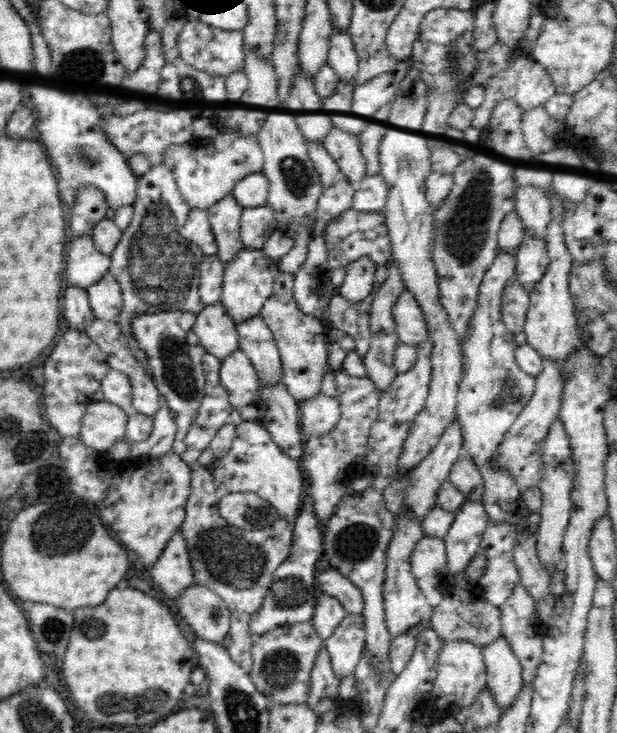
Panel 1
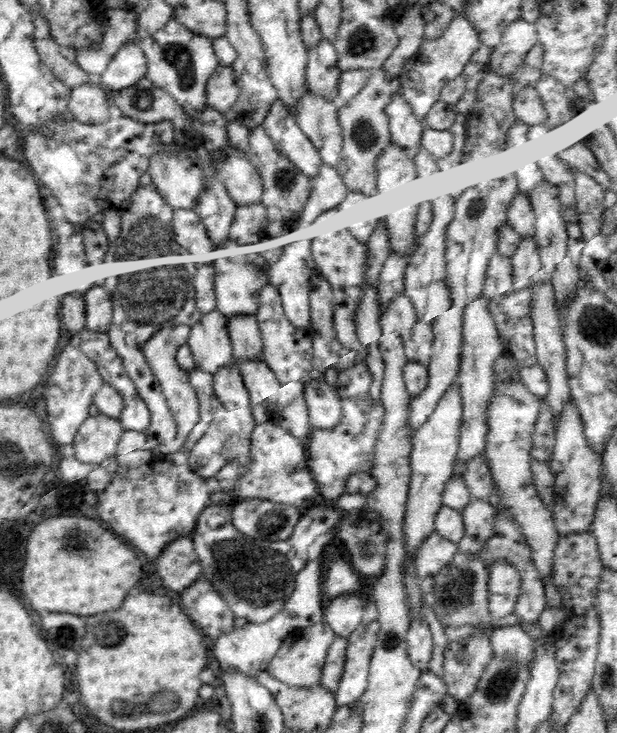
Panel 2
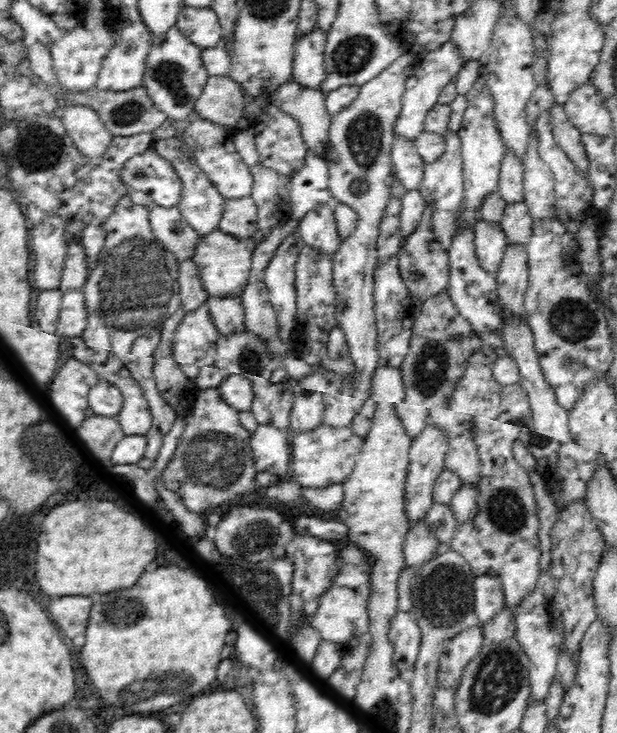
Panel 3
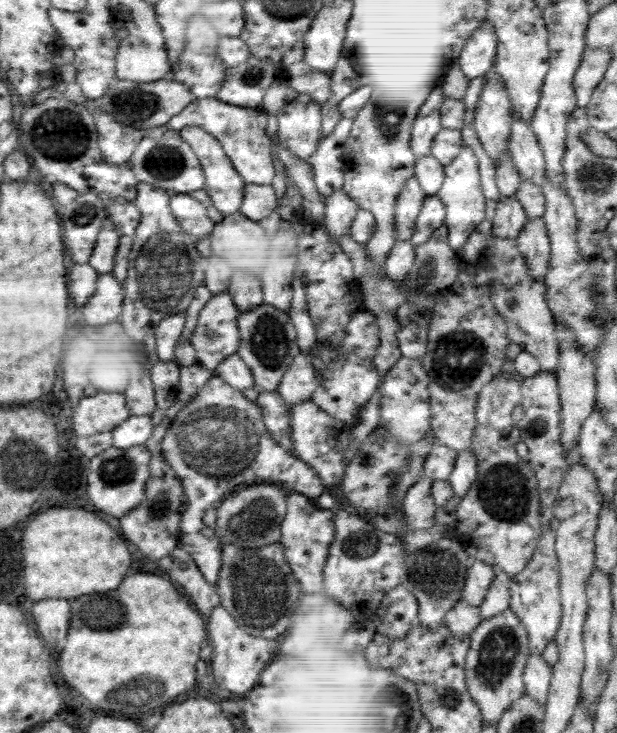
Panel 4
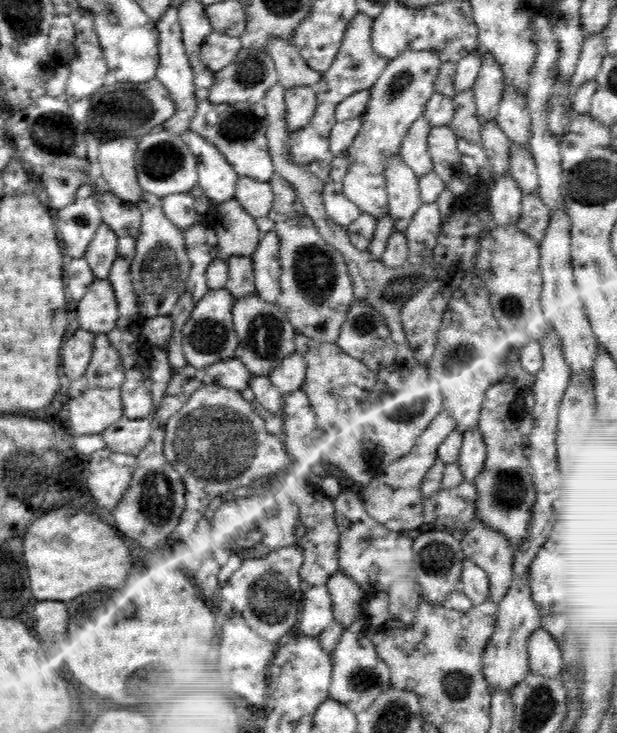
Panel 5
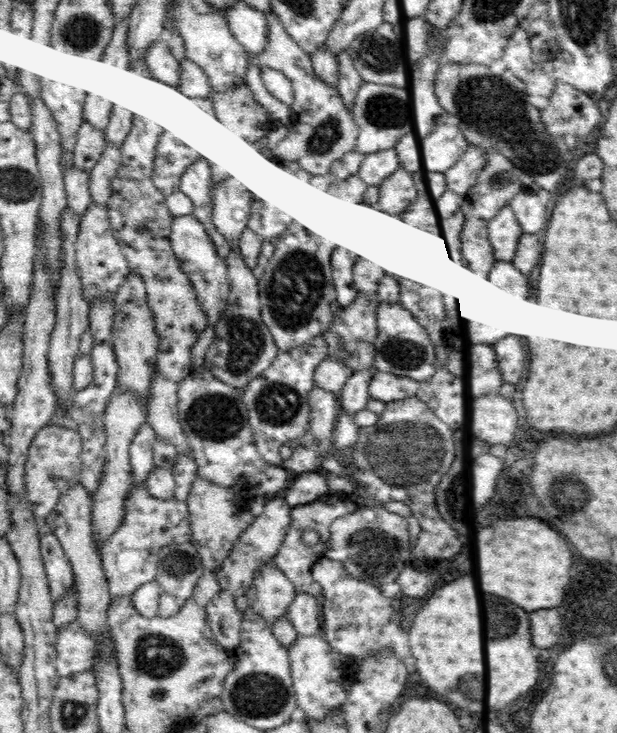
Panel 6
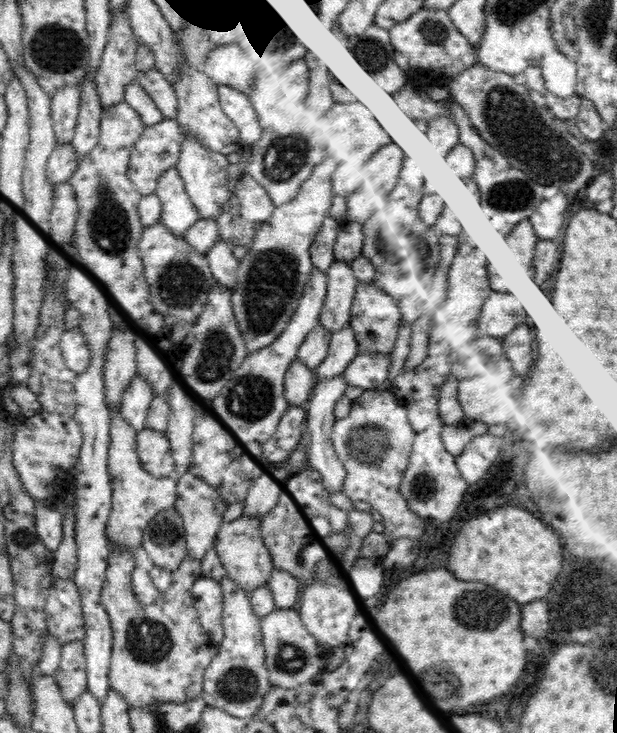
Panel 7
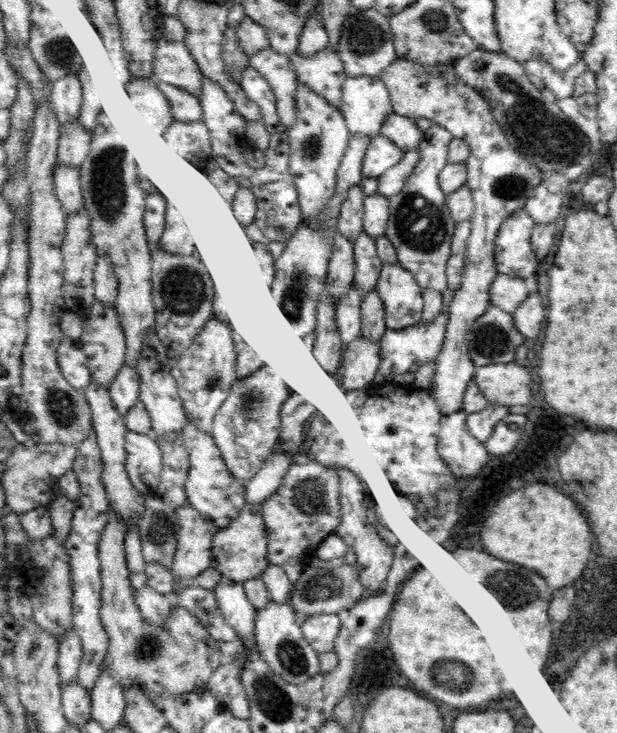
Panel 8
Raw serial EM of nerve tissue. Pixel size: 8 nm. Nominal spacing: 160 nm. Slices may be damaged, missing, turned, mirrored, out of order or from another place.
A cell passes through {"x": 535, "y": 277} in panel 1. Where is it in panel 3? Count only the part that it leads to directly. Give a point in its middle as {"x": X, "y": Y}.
{"x": 516, "y": 221}

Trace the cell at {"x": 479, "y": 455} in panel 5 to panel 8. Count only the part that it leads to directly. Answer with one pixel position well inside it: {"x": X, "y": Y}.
{"x": 124, "y": 392}

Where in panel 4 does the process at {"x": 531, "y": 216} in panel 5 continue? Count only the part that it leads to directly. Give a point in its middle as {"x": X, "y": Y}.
{"x": 534, "y": 243}

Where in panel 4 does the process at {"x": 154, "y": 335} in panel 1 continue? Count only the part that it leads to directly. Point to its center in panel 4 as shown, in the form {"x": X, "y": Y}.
{"x": 168, "y": 332}

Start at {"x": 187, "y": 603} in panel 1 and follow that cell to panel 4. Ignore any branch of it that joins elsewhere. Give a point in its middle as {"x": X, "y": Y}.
{"x": 180, "y": 566}

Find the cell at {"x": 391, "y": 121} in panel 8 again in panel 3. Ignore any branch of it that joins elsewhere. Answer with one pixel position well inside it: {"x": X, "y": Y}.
{"x": 202, "y": 205}

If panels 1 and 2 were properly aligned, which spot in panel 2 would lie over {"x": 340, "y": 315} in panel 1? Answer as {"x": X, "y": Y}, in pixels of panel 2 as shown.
{"x": 332, "y": 330}

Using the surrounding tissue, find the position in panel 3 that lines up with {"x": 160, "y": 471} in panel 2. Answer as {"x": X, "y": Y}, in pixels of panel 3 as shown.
{"x": 144, "y": 484}

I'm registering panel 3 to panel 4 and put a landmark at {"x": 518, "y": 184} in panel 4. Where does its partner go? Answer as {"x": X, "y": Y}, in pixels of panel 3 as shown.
{"x": 502, "y": 185}

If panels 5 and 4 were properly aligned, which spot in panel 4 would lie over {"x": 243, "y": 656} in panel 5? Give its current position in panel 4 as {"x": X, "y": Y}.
{"x": 238, "y": 659}

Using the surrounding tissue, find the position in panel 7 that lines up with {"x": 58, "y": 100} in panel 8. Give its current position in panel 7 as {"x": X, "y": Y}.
{"x": 50, "y": 96}

